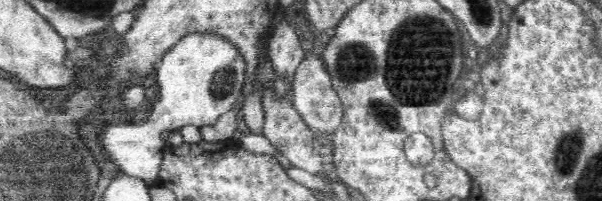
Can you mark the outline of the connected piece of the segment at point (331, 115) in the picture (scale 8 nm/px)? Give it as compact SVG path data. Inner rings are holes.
M307 52L296 70L293 87L293 106L302 121L316 133L331 135L341 124L343 108L338 94L334 91L325 62L314 53Z

